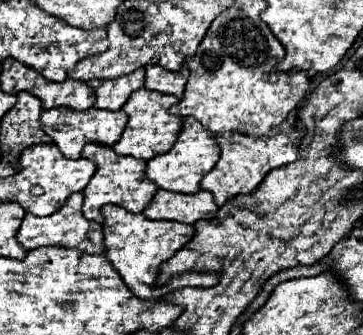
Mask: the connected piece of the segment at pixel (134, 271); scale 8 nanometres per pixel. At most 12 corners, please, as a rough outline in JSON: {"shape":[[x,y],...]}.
{"shape":[[104,206],[106,258],[144,300],[194,228]]}

